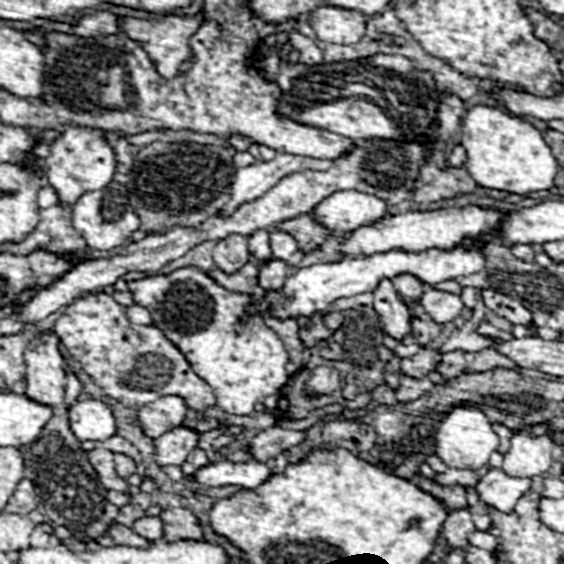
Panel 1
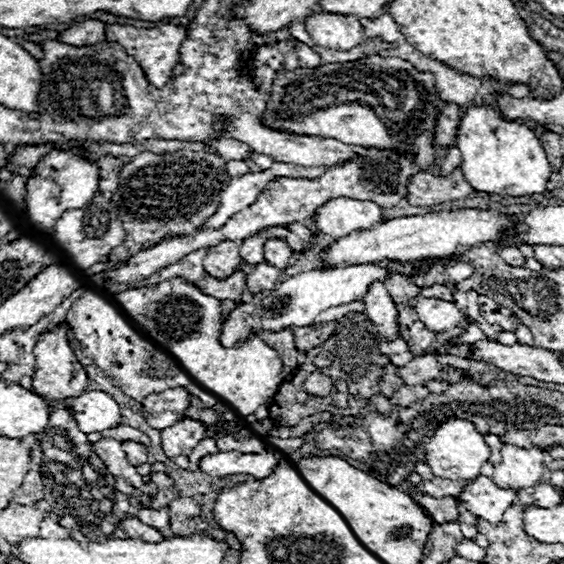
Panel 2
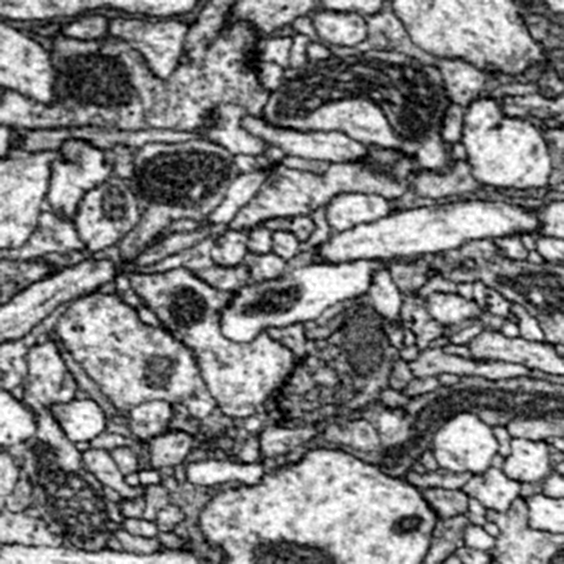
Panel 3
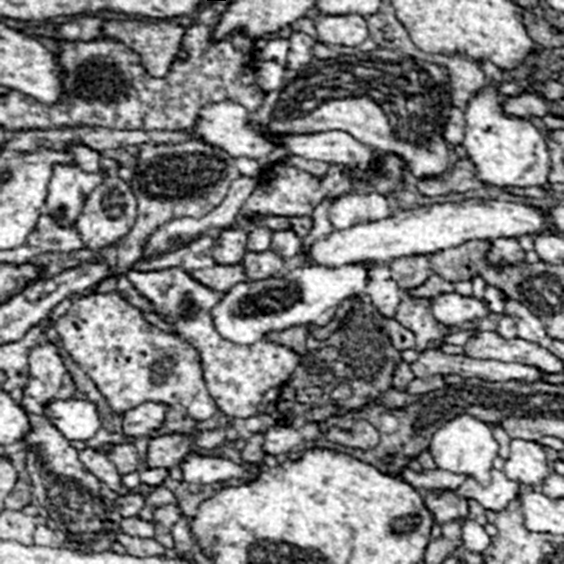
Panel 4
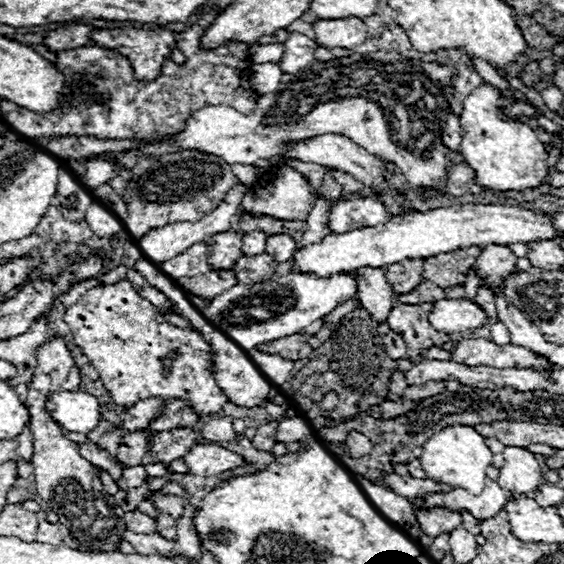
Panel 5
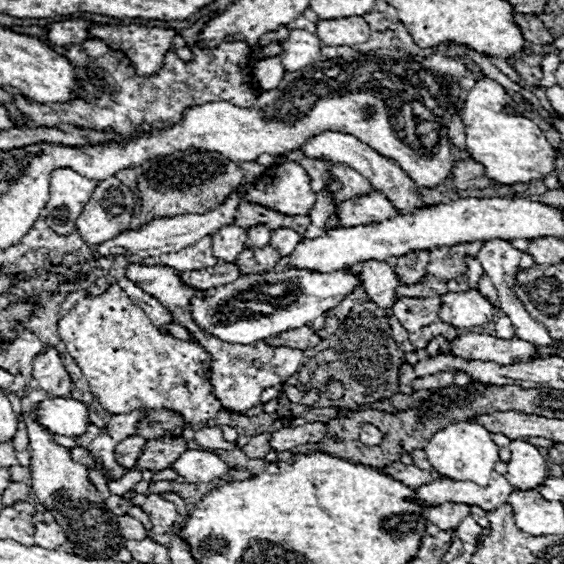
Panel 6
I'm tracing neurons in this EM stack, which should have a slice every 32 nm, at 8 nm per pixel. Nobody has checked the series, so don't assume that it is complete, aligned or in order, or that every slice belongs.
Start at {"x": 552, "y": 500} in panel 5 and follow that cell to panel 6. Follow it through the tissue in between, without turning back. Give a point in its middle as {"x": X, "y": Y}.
{"x": 555, "y": 489}

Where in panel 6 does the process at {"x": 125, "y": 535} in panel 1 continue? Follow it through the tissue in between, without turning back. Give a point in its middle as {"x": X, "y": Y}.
{"x": 143, "y": 551}

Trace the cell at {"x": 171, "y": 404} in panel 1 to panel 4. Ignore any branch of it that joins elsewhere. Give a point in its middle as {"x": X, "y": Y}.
{"x": 145, "y": 418}

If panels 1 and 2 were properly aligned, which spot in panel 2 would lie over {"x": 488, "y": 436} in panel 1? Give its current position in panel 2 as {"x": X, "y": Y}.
{"x": 479, "y": 445}

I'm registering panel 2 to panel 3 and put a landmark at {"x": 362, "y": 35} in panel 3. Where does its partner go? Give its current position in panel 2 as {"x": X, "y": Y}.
{"x": 358, "y": 39}

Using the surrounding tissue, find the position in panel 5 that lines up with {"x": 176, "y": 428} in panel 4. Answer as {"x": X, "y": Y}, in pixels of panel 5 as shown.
{"x": 183, "y": 420}

